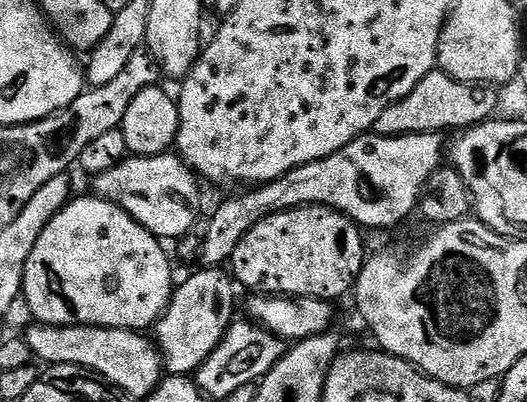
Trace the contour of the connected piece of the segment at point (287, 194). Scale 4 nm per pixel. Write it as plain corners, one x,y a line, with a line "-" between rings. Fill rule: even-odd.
377,132
361,134
352,144
340,148
340,152
332,152
332,156
324,156
320,160
312,160
303,166
292,168
284,176
271,182
255,185
247,194
238,194
218,206
218,211
208,218
208,236
202,245
200,262
206,268
222,268
229,263
232,252
240,240
262,218
279,214
285,210
295,210
297,206
331,206
333,210
348,215
360,228
370,230
390,230
398,226
411,213
418,209
418,199
422,196
428,180
435,172
443,169
444,146
442,150
441,133
401,134
400,136
384,136

